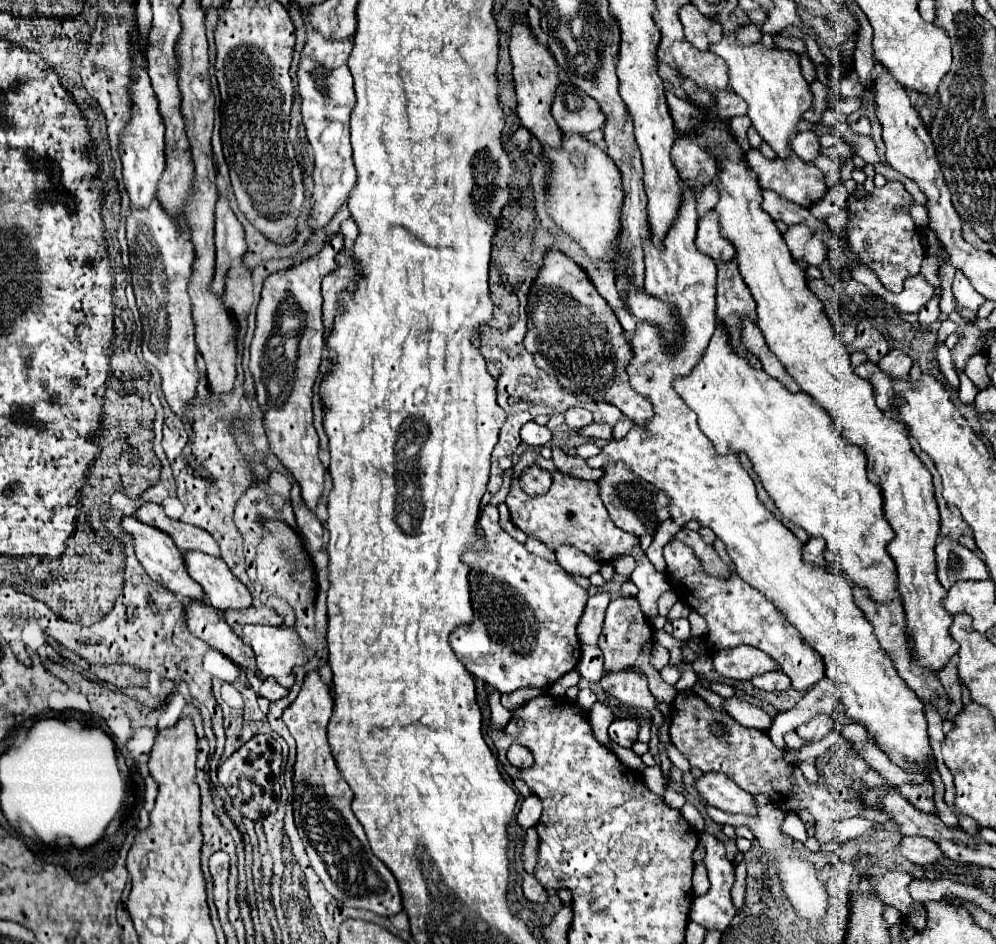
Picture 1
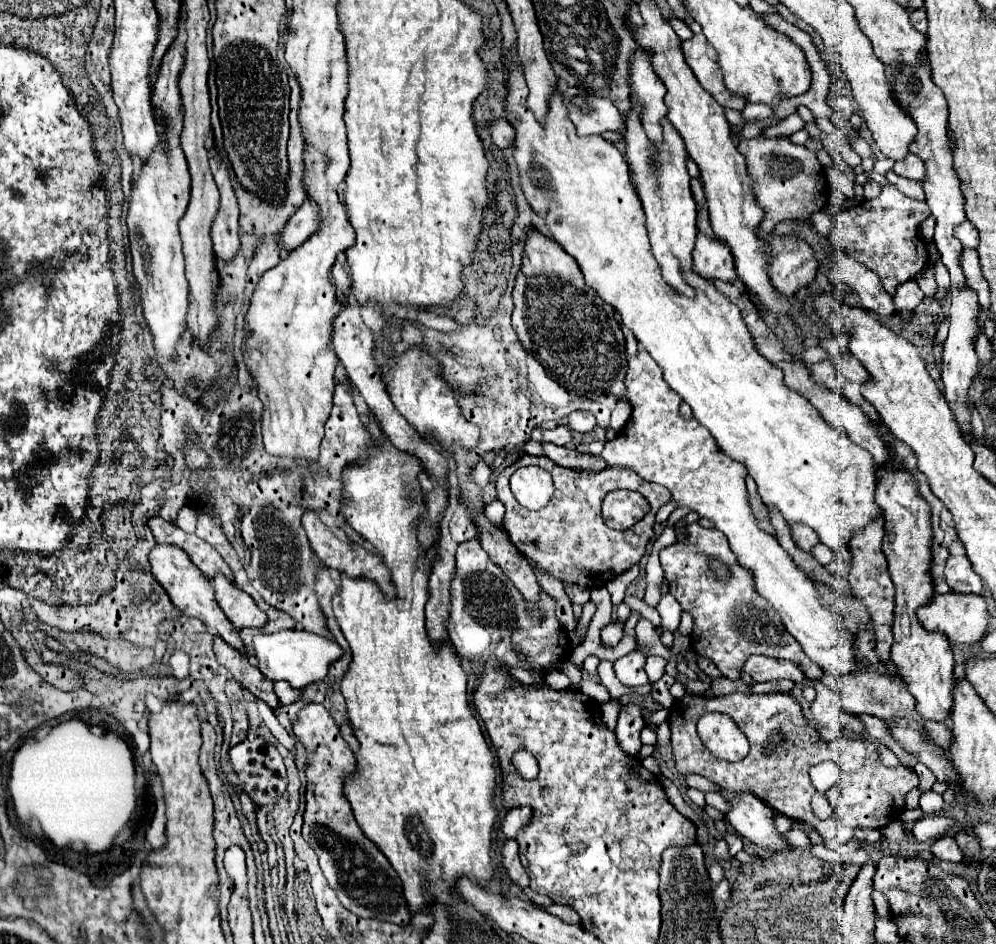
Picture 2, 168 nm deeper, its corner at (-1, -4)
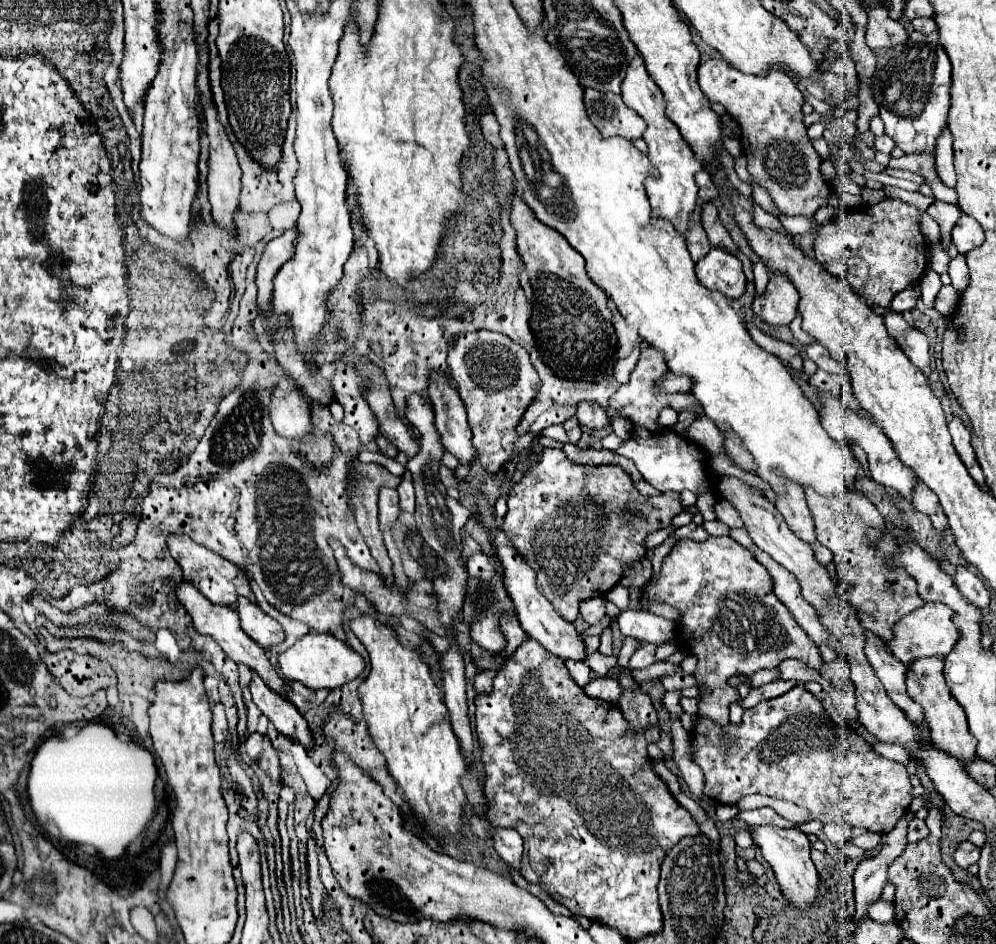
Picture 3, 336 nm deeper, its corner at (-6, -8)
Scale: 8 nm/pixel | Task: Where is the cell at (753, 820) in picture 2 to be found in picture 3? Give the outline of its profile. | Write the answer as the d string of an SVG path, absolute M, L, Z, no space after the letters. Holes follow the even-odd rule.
M756 826L754 828L754 842L762 850L762 856L772 866L780 890L784 892L784 898L796 908L796 910L808 910L816 898L820 888L818 872L810 860L810 842L804 832L800 830L782 830L776 826Z

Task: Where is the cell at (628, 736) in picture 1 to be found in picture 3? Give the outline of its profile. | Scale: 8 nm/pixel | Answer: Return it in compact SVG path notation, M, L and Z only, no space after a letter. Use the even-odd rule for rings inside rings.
M636 686L632 690L622 690L618 704L620 704L620 710L624 712L624 718L638 732L642 728L646 728L646 726L658 724L652 700L650 700L650 696L640 686Z

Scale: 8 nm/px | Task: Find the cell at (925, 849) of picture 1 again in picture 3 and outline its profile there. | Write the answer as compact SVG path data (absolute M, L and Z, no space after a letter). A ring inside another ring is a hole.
M968 840L962 842L962 844L958 844L958 848L956 848L956 852L954 852L954 860L956 860L956 864L962 866L962 868L968 868L970 864L976 864L978 858L980 858L980 848L974 846L974 844L968 842Z

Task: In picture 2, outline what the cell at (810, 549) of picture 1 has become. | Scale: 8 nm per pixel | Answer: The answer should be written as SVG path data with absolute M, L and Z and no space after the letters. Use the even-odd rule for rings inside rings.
M793 524L791 526L791 532L793 532L793 542L797 548L801 548L803 552L811 552L811 548L819 542L819 536L807 528L807 526L801 526L801 524Z

